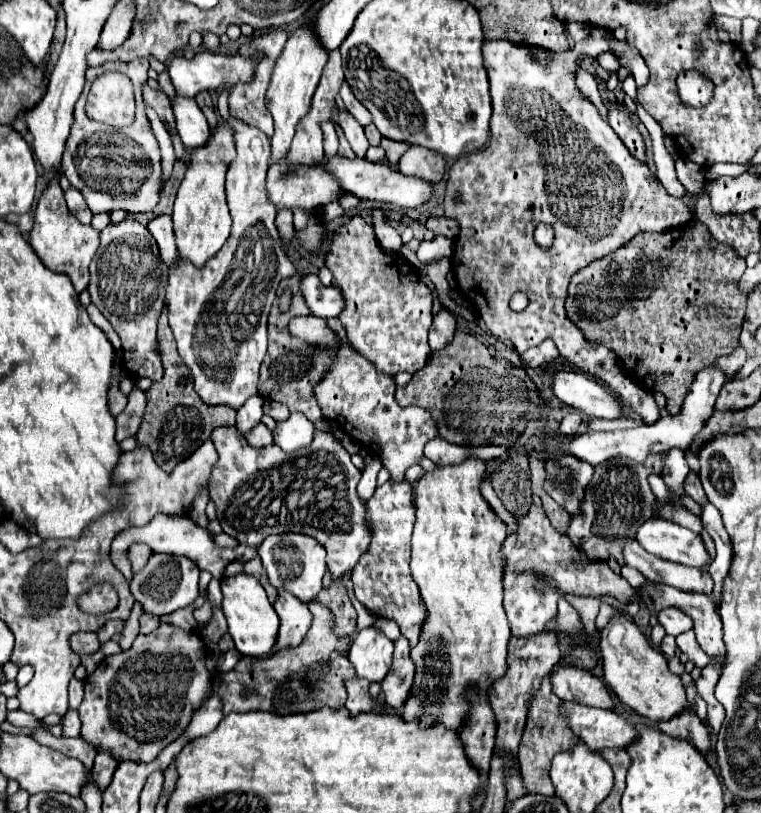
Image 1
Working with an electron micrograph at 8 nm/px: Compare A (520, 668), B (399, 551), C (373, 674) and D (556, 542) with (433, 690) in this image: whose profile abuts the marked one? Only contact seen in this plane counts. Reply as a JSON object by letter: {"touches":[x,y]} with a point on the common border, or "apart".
{"A":{"touches":[505,663]},"B":{"touches":[411,571]},"C":"apart","D":{"touches":[503,586]}}

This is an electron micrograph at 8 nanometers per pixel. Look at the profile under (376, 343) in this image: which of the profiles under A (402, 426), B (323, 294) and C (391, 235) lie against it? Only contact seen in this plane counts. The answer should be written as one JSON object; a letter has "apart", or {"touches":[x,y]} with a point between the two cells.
{"A":{"touches":[371,361]},"B":{"touches":[343,296]},"C":{"touches":[378,243]}}

